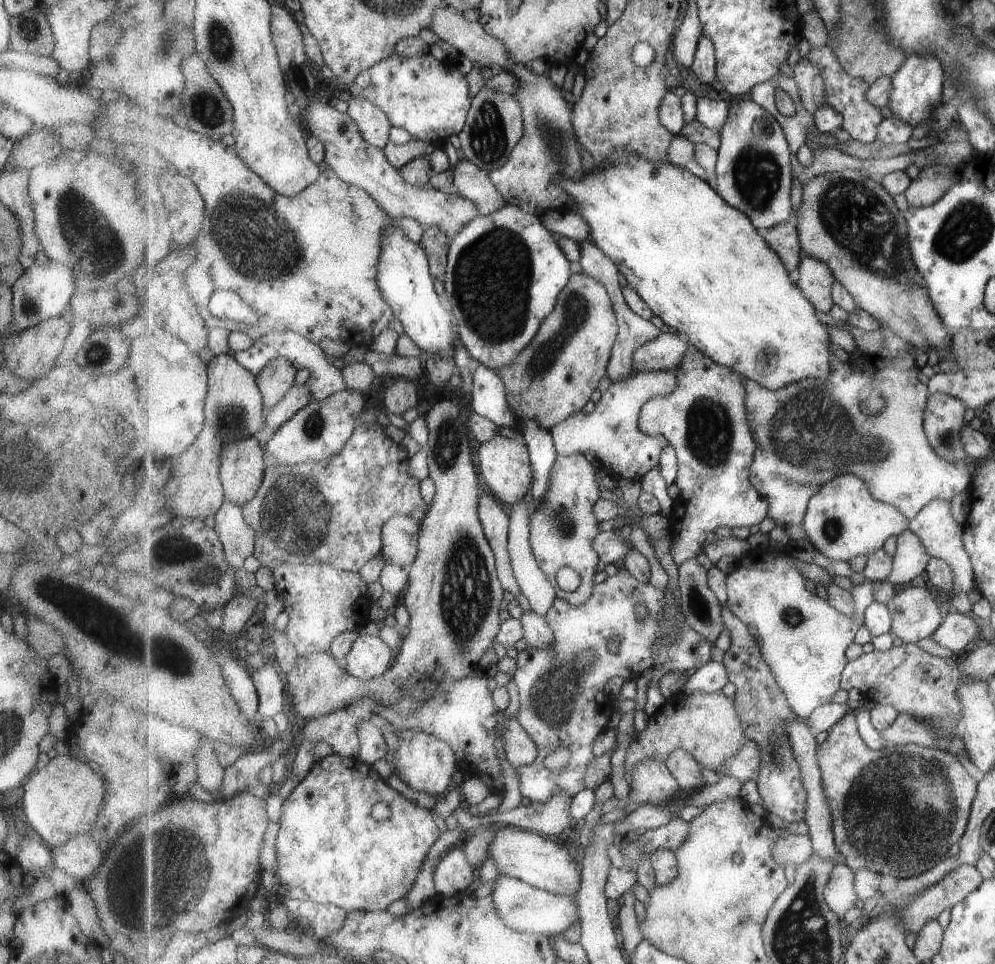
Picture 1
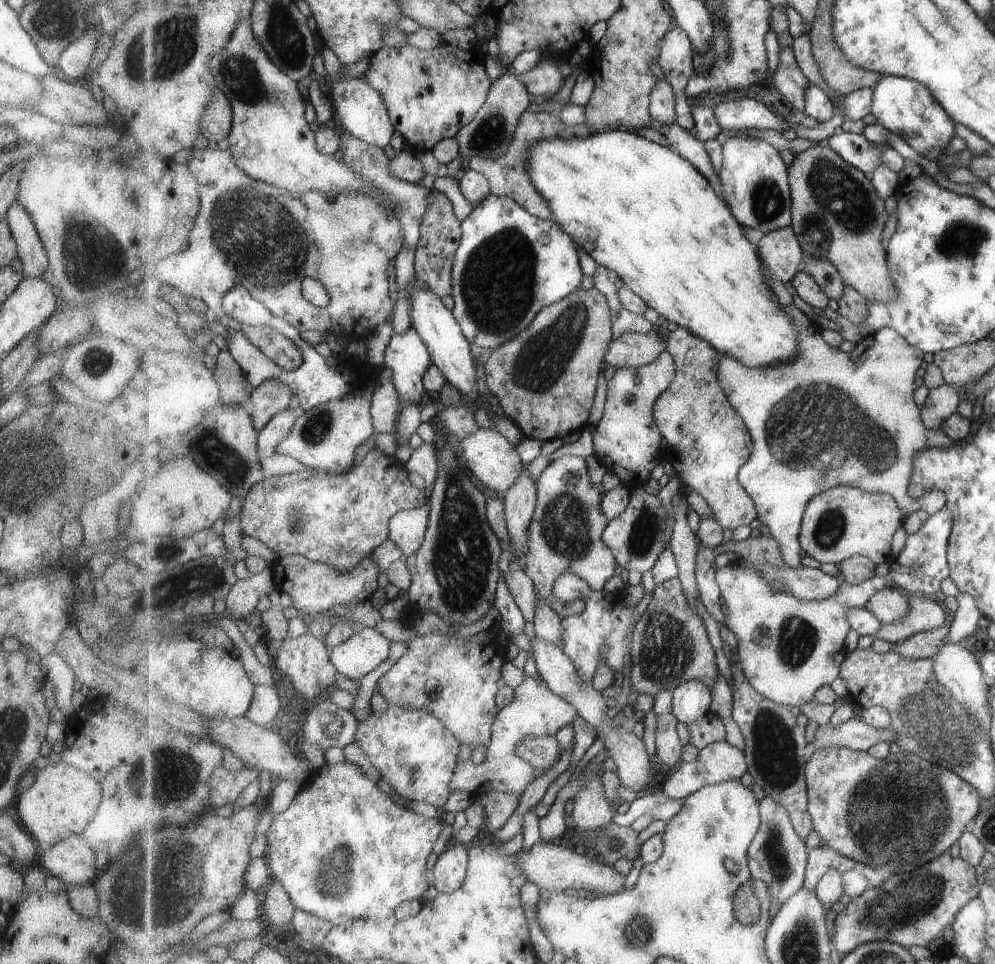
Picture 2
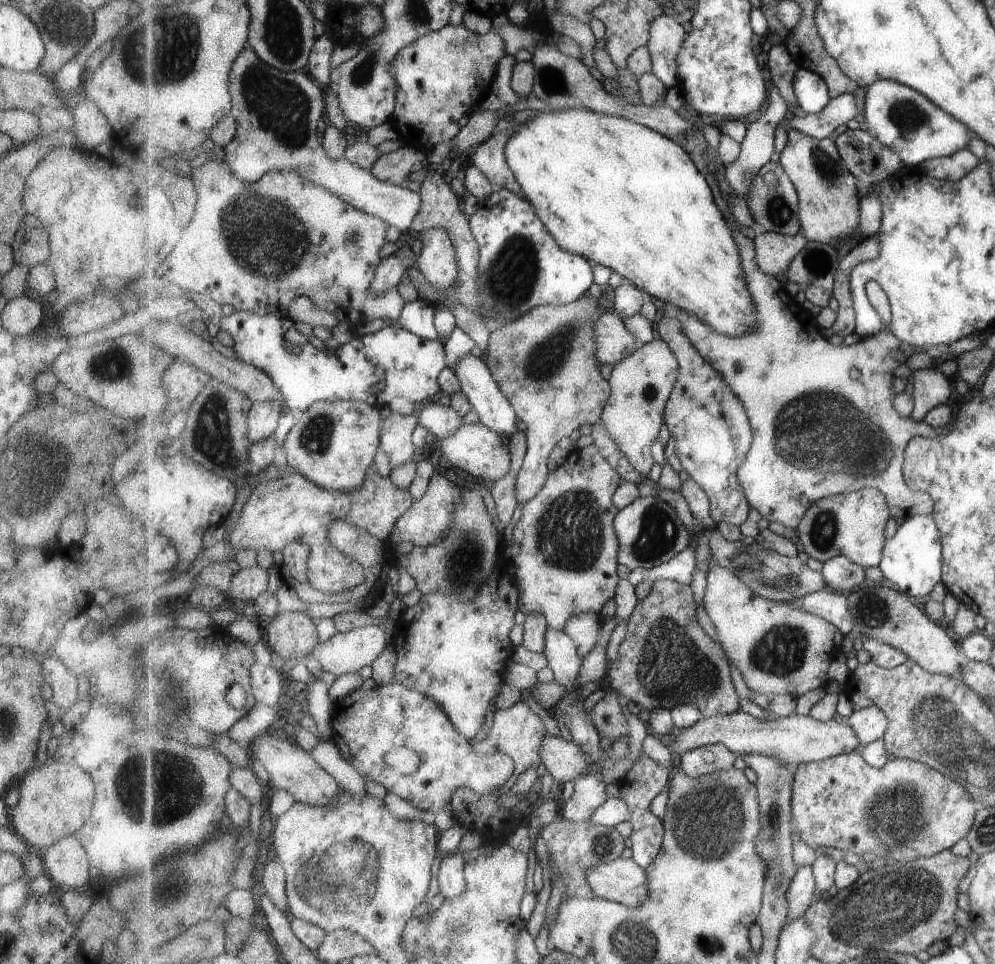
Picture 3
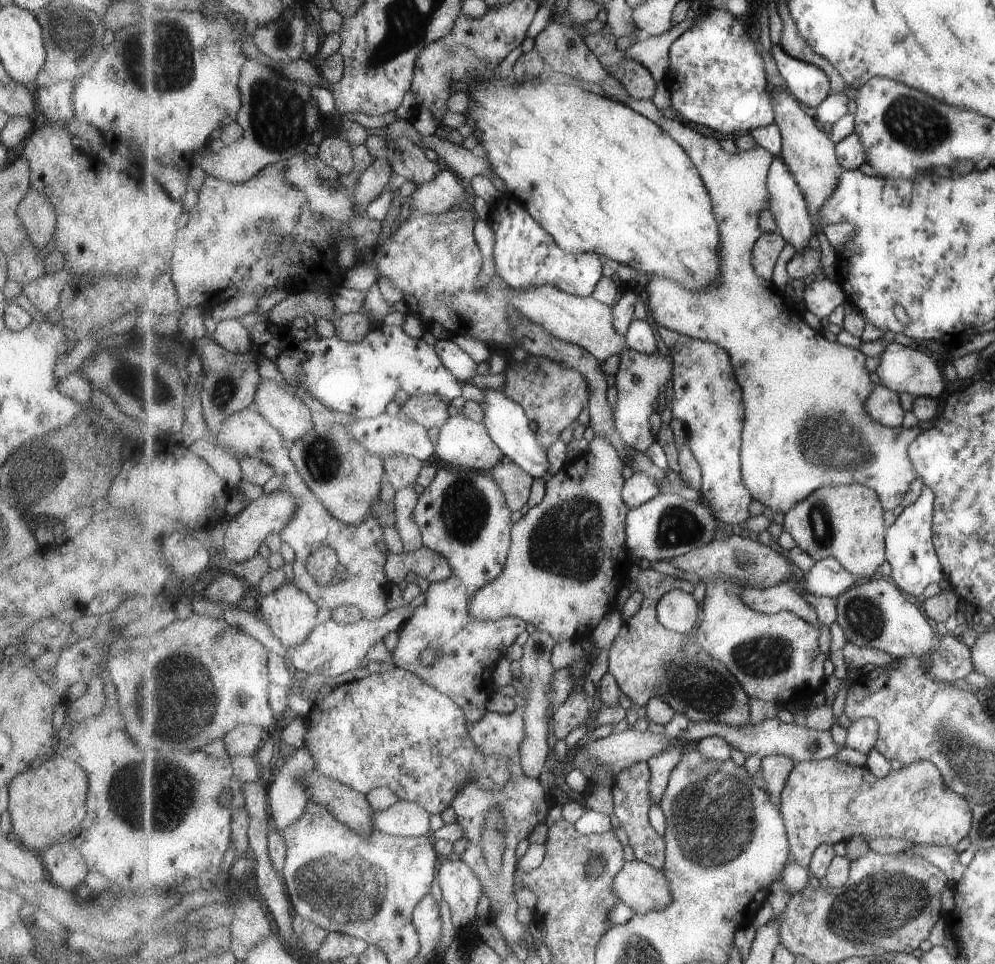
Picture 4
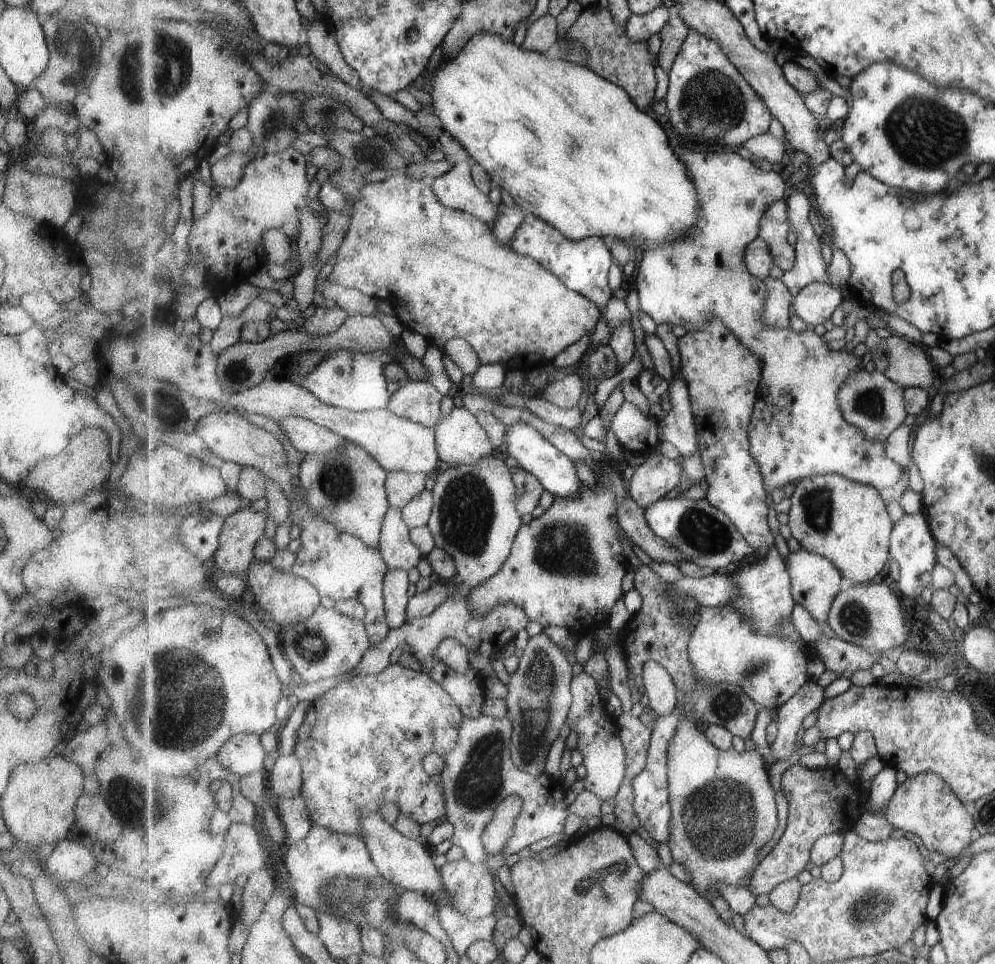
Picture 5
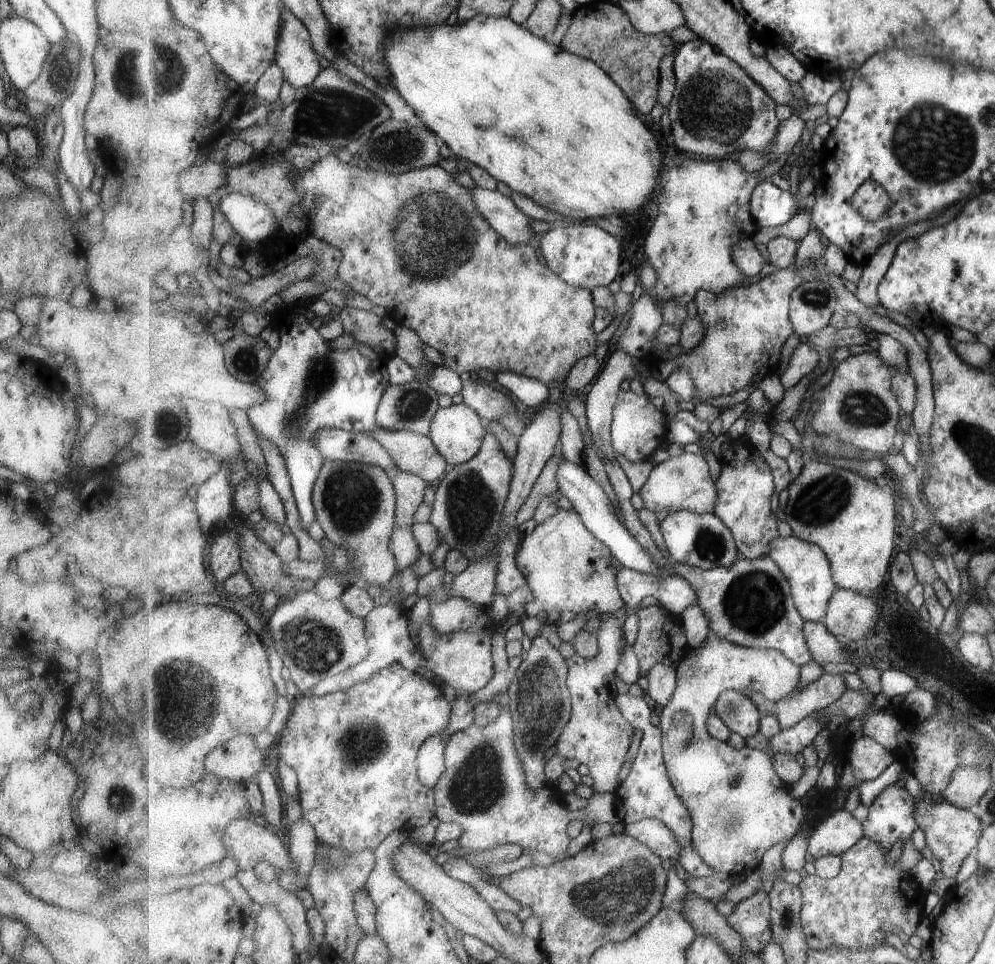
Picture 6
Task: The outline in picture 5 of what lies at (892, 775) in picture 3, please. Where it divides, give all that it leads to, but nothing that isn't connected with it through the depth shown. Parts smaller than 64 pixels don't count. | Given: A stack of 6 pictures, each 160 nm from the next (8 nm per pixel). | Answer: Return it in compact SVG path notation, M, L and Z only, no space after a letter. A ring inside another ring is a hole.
M796 763L784 771L781 790L788 802L786 829L770 853L762 858L747 885L755 896L770 895L782 882L800 875L807 862L812 862L813 847L821 837L853 831L856 822L870 810L869 792L866 794L859 781L851 782L833 766L812 769ZM933 771L914 777L907 776L905 782L895 791L884 817L895 828L916 834L930 852L943 853L948 864L961 857L976 837L976 823L970 807L940 774Z

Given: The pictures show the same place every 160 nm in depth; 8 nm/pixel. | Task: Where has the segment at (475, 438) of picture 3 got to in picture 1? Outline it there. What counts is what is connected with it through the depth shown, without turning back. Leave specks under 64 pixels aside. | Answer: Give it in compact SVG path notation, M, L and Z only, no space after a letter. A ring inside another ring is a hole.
M498 435L485 444L479 444L477 457L479 471L495 498L513 507L513 504L521 502L527 496L534 482L534 469L529 448L524 442L519 442L517 438L505 438Z

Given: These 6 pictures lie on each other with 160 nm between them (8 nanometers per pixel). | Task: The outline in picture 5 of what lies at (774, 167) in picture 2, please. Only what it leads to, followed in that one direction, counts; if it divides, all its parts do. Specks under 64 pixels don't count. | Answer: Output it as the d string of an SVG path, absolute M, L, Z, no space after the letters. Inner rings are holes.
M793 191L786 199L786 203L788 206L790 230L797 234L797 242L794 244L796 248L796 265L790 271L784 273L781 280L789 287L795 298L797 293L800 293L803 288L811 283L829 283L829 270L827 270L829 262L825 262L825 258L821 254L820 225L809 198L803 192Z

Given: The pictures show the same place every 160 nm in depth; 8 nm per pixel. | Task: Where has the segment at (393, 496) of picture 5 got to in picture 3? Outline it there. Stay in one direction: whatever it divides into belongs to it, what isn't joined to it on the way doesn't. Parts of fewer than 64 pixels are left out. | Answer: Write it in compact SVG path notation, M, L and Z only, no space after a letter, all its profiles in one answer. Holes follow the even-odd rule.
M417 412L410 415L391 413L383 420L381 448L388 454L393 469L413 460L417 448L412 438L419 425Z

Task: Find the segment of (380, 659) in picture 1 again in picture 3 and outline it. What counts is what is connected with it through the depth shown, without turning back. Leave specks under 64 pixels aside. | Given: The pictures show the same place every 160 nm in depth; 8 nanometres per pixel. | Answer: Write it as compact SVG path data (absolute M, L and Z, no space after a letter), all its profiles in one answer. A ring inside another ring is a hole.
M367 625L361 627L360 629L355 629L354 631L349 631L346 633L337 632L333 635L329 640L327 640L323 644L318 644L313 652L310 653L310 656L305 659L307 661L309 658L316 659L317 665L319 669L322 669L333 673L335 676L341 676L341 674L355 674L355 672L359 672L361 668L365 668L365 666L372 666L372 664L384 653L384 650L387 646L387 635L385 635L385 630L380 625Z

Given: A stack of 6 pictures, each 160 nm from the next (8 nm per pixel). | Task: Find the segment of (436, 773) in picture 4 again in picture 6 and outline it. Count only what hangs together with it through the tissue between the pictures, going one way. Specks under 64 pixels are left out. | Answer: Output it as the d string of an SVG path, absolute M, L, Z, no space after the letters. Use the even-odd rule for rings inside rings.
M401 666L384 668L369 680L356 684L349 690L337 691L322 697L316 697L310 692L297 696L294 710L289 714L286 727L279 735L279 758L293 768L297 774L298 794L302 804L303 817L315 828L319 842L350 850L351 853L364 850L375 851L395 829L411 832L414 828L424 827L433 820L437 810L436 794L433 787L428 787L424 782L421 782L416 760L420 748L428 738L445 733L448 729L452 720L452 705L453 703L445 698L442 686Z

